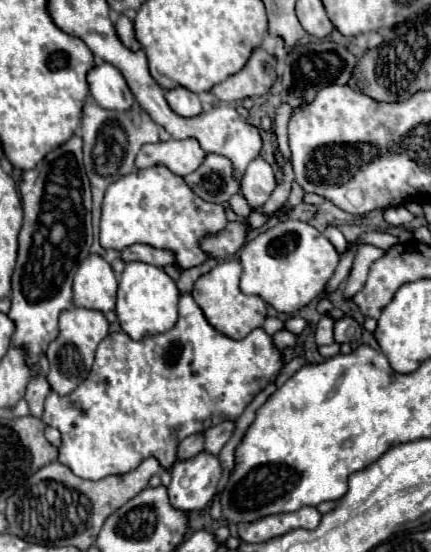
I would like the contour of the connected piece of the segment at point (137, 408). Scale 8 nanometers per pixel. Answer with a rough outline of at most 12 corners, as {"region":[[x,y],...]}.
{"region":[[187,293],[171,331],[109,333],[41,421],[103,479],[243,409],[283,363],[215,331]]}

